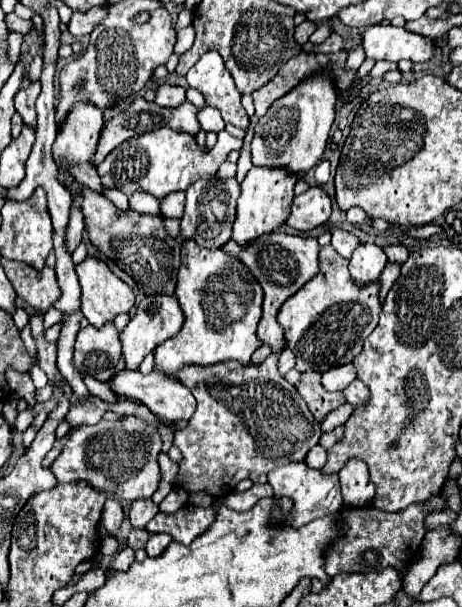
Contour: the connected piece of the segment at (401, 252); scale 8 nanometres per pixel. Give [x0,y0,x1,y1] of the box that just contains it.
[384,245,408,263]

